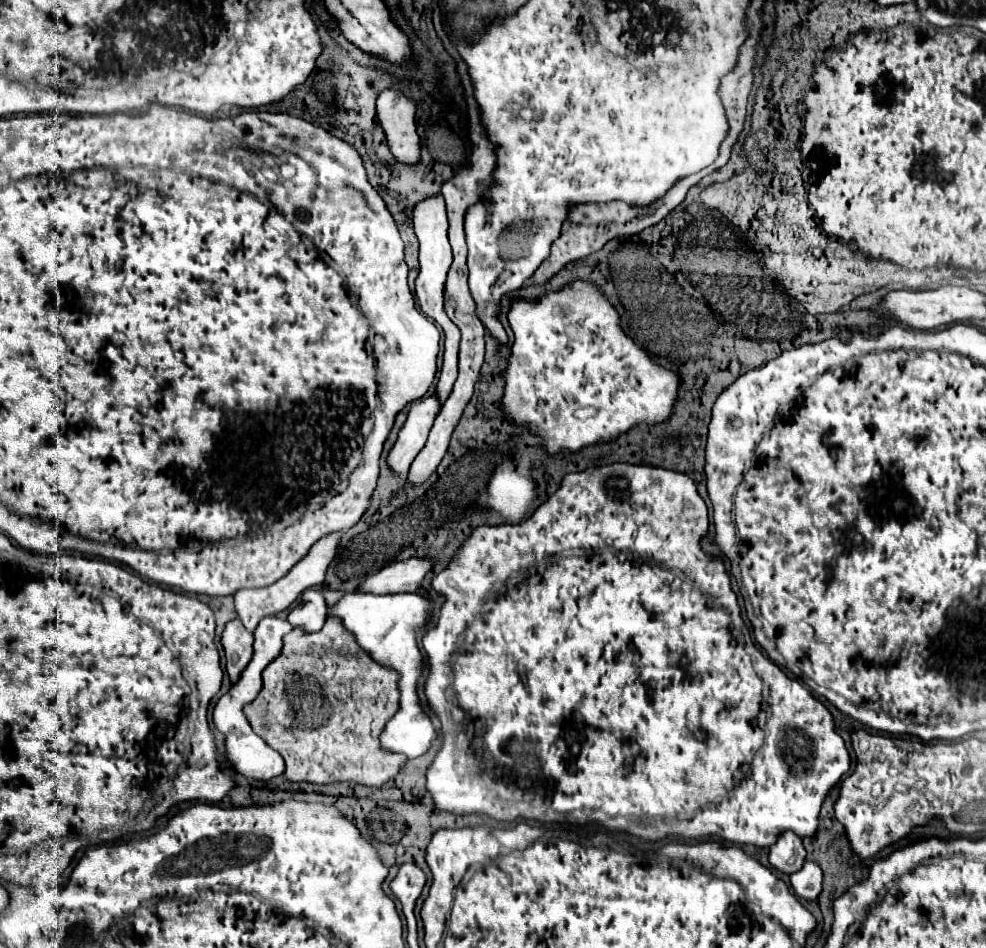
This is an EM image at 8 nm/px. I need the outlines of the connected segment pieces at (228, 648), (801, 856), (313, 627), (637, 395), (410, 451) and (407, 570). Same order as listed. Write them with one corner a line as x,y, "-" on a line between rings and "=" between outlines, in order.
239,618
231,620
221,636
221,644
225,648
227,658
227,674
231,684
235,684
241,676
241,672
247,668
253,656
253,634
247,632
=
793,832
781,834
779,840
769,848
769,862
779,872
797,872
805,862
805,848
801,844
801,838
=
305,590
301,604
297,604
289,616
287,622
291,622
293,628
301,628
303,632
319,632
325,624
327,604
321,596
321,590
=
573,282
567,288
563,288
561,292
545,294
539,302
525,302
525,300
513,302
513,308
509,312
509,324
511,324
513,332
515,332
515,342
513,342
513,348
511,348
513,354
509,358
509,368
505,372
503,410
517,424
529,424
529,430
543,438
543,444
545,444
547,452
555,454
555,452
559,452
563,448
575,452
581,446
589,446
589,444
597,444
597,442
609,442
609,440
617,438
621,432
627,432
631,426
639,424
639,422
655,424
655,422
663,422
665,418
669,418
673,402
677,400
679,376
675,372
671,372
671,370
665,370
665,368
657,366
657,362
651,360
645,350
641,350
629,336
623,334
623,330
619,326
619,314
613,310
609,300
593,284
589,284
589,282
=
435,394
413,402
407,422
401,428
399,438
387,456
387,466
395,472
397,478
403,480
407,476
411,462
415,460
415,456
421,452
421,448
427,442
427,434
433,426
437,412
439,412
439,402
=
411,558
405,562
391,564
377,574
367,576
359,582
357,592
375,592
375,594
397,594
397,592
415,592
431,564
421,558

